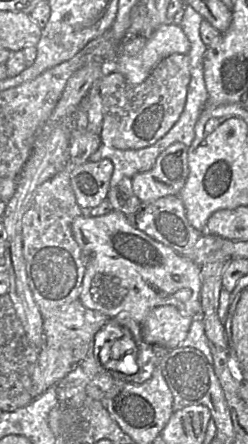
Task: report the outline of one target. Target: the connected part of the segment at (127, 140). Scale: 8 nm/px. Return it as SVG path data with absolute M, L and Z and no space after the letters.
M173 54L163 59L145 81L133 85L117 70L103 76L98 91L103 103L103 120L99 133L102 144L117 149L140 149L156 143L176 124L184 111L191 61L186 54Z

